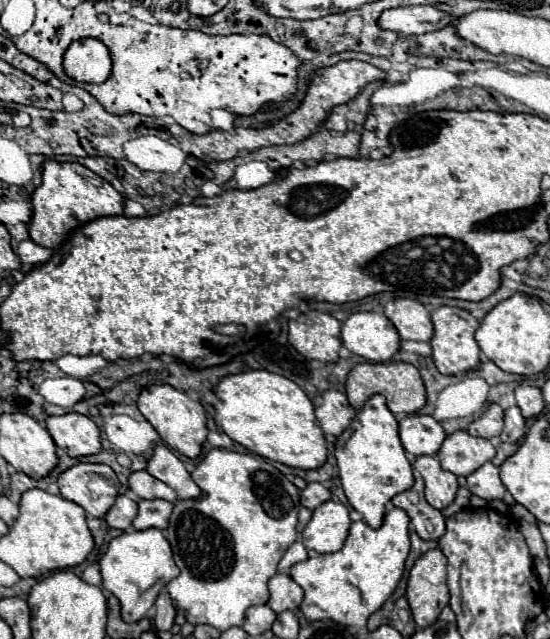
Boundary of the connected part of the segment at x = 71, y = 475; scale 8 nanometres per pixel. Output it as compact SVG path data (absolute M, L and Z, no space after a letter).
M77 463L57 479L63 499L81 505L93 517L105 517L115 497L119 481L111 467L97 463Z

